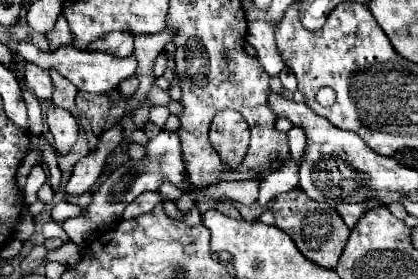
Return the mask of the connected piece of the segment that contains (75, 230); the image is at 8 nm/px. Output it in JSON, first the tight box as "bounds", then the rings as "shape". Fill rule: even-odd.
{"bounds":[63,130,191,246],"shape":[[[163,130],[159,136],[155,136],[153,140],[147,142],[147,158],[143,162],[129,160],[127,164],[119,166],[113,174],[109,174],[107,180],[93,192],[91,202],[81,210],[81,214],[63,222],[63,230],[67,232],[67,236],[71,238],[73,244],[83,246],[83,244],[91,242],[99,230],[117,226],[123,220],[121,214],[129,202],[133,202],[139,194],[143,194],[147,190],[157,190],[165,180],[179,186],[181,190],[187,190],[191,186],[187,180],[187,174],[183,172],[183,160],[181,160],[181,152],[179,152],[179,136],[177,136],[177,132],[167,132],[167,130]]]}

